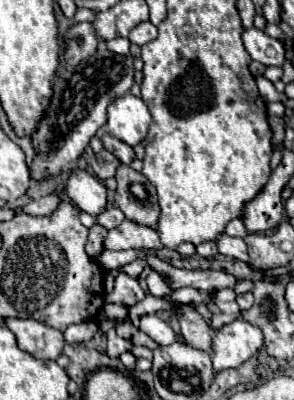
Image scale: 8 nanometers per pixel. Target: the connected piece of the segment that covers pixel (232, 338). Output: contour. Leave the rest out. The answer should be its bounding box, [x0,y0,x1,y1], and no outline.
[214,319,264,373]

